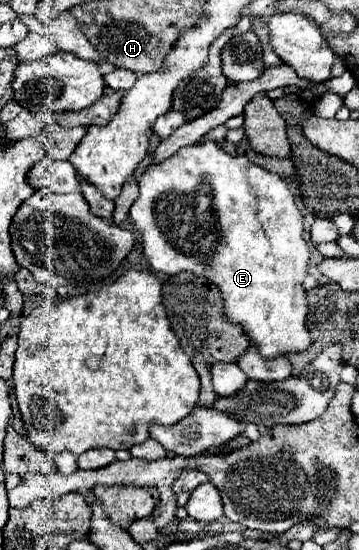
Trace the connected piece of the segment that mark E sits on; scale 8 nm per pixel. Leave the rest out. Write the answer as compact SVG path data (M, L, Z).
M217 143L189 145L189 147L179 149L173 157L165 159L163 163L149 165L145 169L145 173L139 179L139 199L133 203L133 207L129 211L129 219L131 219L131 223L135 225L135 229L143 237L143 255L151 263L151 269L155 273L165 273L165 275L193 273L193 275L201 275L201 277L209 279L221 293L221 299L225 303L223 305L223 313L225 313L227 321L237 325L237 327L241 327L241 331L249 337L249 341L259 349L259 353L265 359L273 359L277 355L305 351L311 345L311 333L307 329L307 313L309 313L307 291L303 289L303 279L307 275L307 263L309 263L311 251L309 251L309 245L303 239L303 215L299 213L297 205L293 203L293 197L291 197L291 191L287 189L287 183L279 175L275 175L275 173L271 173L271 171L267 171L267 169L247 161L241 155L237 155L237 157L227 155L223 149L217 147Z

